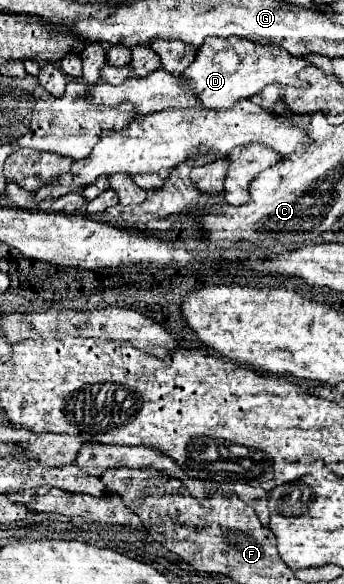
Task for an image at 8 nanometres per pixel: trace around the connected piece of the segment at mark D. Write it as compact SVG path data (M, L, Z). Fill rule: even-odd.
M208 38L200 46L196 60L184 70L194 86L194 94L206 108L232 108L242 98L252 98L262 92L266 84L284 84L298 88L298 72L306 66L304 58L290 56L284 48L272 44L260 44L244 38Z

